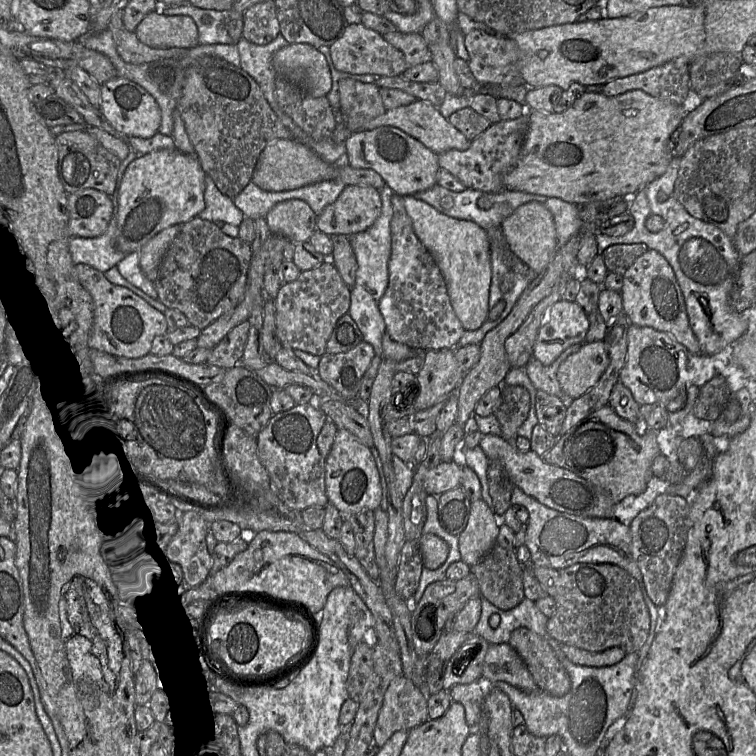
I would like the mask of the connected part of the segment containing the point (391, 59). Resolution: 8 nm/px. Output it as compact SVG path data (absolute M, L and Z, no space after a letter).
M362 23L349 24L342 36L330 46L330 55L334 67L343 73L394 77L402 75L407 68L403 52L388 43L380 33Z

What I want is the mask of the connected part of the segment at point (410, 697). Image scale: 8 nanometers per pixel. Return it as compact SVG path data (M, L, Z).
M401 675L389 684L383 699L374 728L374 744L381 748L397 731L411 730L429 720L427 693L417 688L405 675Z

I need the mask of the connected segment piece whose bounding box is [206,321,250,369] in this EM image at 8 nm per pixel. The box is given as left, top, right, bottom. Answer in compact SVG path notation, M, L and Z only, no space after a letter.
M244 321L235 326L214 347L206 361L207 364L230 369L240 363L247 342L250 324Z

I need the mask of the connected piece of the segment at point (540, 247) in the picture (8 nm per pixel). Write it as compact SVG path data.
M537 201L522 204L501 224L506 245L537 275L542 273L557 251L556 228L552 213Z

